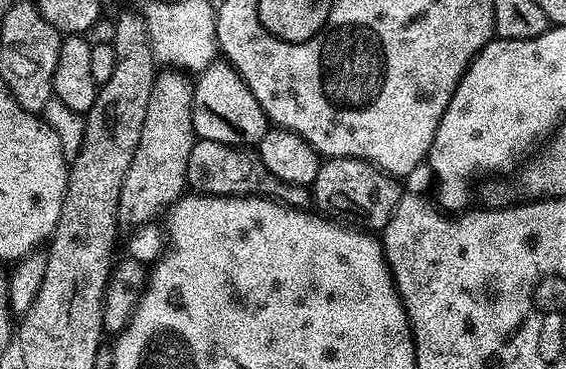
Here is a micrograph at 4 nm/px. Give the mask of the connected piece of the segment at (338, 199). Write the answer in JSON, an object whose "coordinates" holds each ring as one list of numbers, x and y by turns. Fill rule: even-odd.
{"coordinates":[[329,158,321,161,318,176,310,189,315,205,321,206,321,211,340,216,336,214,342,213,344,206,349,206,365,222,363,225,369,231,380,232,390,220,402,193,402,187,396,182,399,181,393,175,384,173,371,162,364,162,360,158]]}

